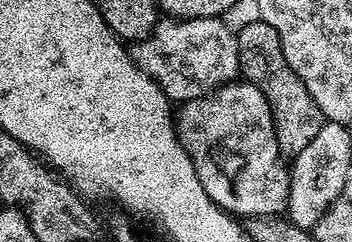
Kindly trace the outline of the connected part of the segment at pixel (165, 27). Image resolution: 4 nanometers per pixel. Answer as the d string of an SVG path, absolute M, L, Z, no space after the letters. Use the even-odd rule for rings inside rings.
M160 17L153 33L142 42L134 43L129 55L175 104L205 98L240 77L239 39L222 17L180 20Z

